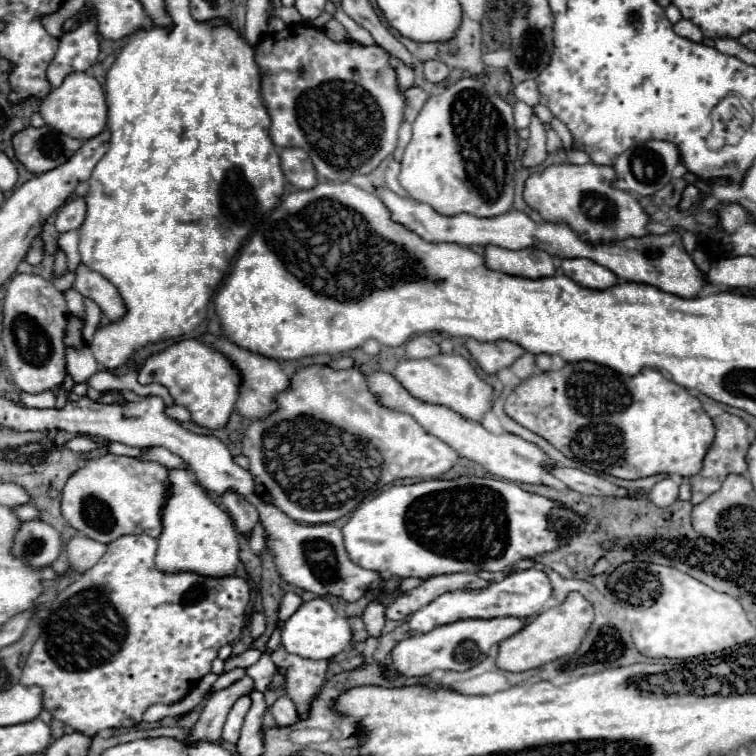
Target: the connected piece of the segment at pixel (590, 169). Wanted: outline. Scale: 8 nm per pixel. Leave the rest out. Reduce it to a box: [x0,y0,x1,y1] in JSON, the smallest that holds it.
[523,162,649,242]

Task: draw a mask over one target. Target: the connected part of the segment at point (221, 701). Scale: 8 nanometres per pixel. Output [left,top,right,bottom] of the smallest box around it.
[185,676,253,744]

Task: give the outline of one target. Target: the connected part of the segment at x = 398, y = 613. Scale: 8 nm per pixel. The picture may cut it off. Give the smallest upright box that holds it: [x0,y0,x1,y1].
[385,574,491,620]

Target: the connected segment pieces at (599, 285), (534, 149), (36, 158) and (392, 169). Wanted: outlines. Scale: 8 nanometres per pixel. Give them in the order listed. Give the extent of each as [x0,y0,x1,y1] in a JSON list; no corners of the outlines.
[[561,258,617,290],[523,118,547,166],[13,126,81,174],[385,160,407,196]]

